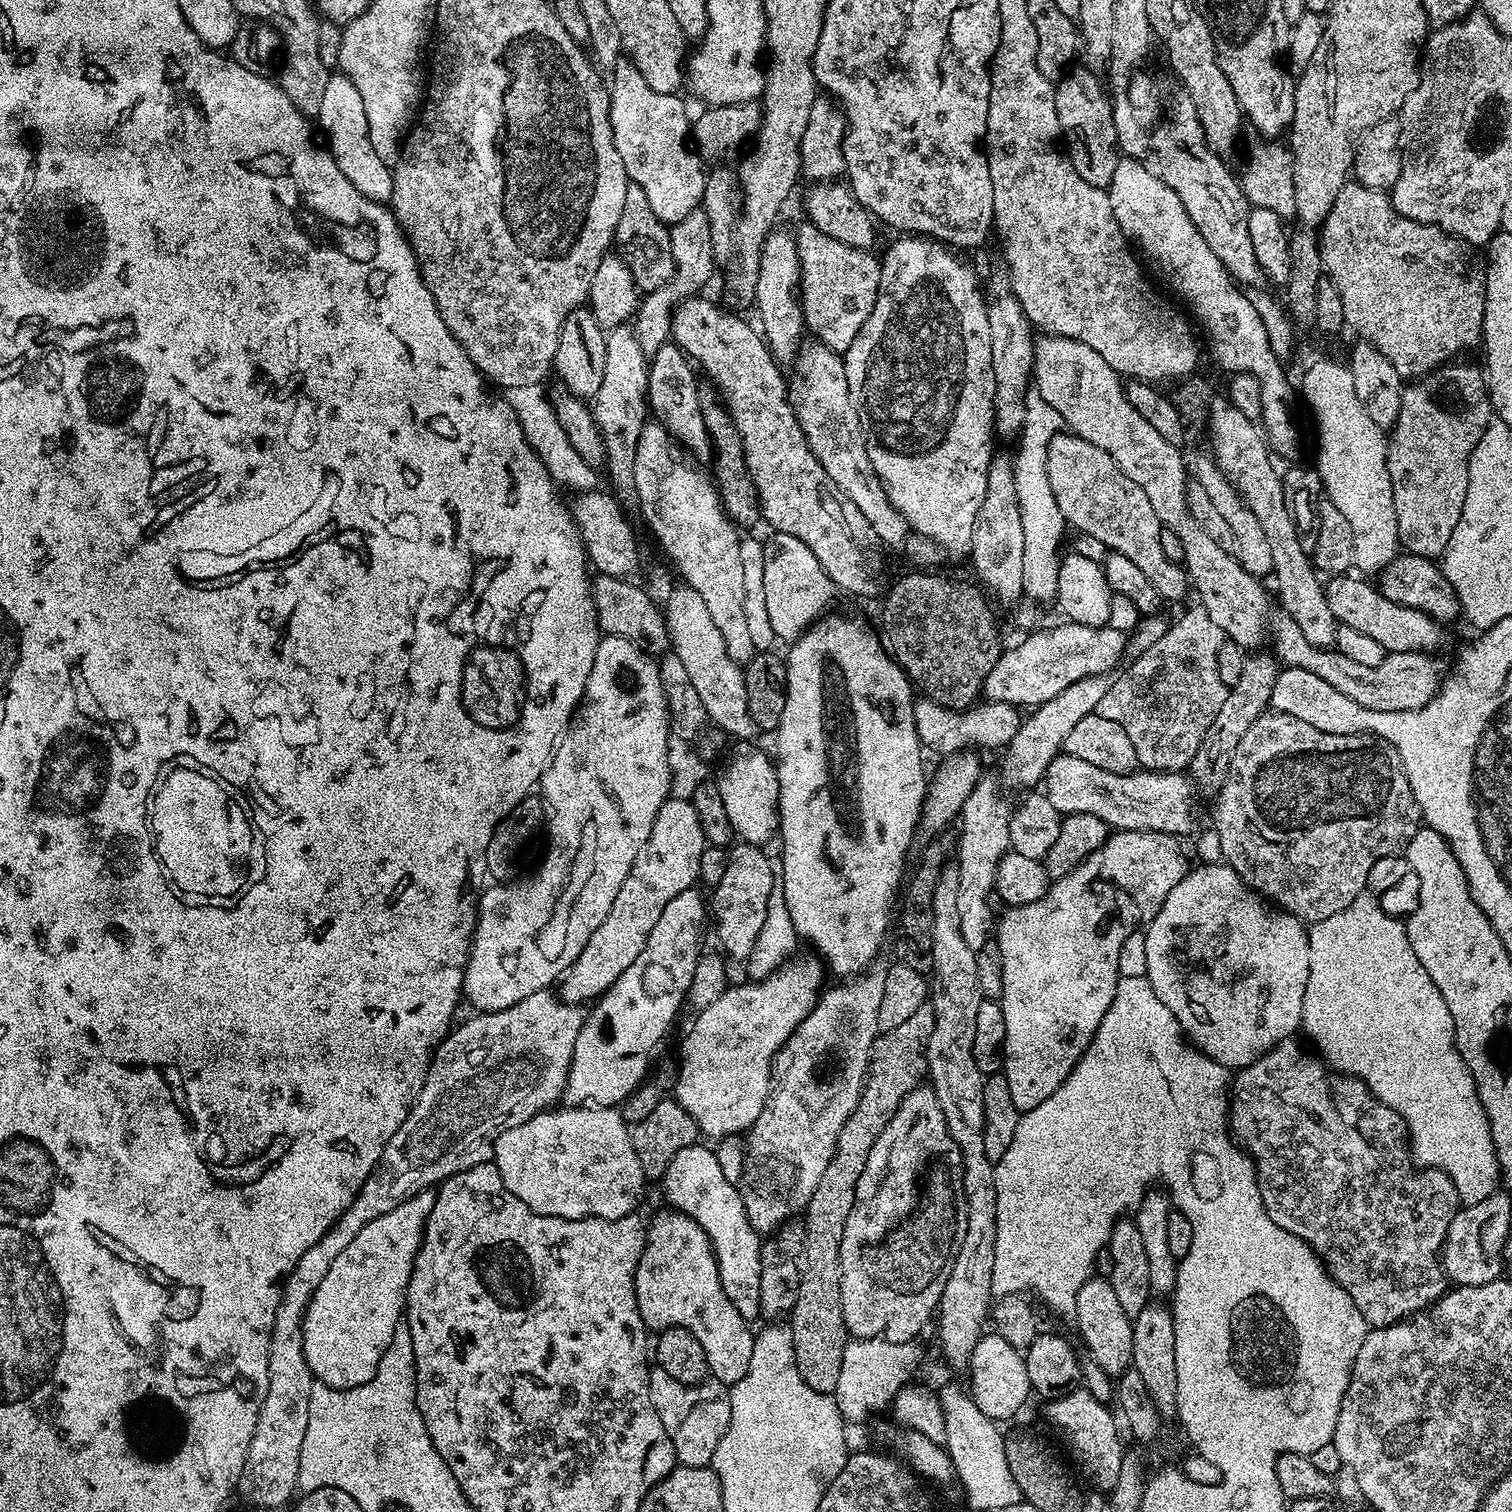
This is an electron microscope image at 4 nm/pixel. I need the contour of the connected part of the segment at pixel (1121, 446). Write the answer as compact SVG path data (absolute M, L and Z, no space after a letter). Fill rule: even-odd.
M1044 334L1041 337L1036 340L1035 391L1039 392L1040 397L1050 406L1054 406L1054 410L1058 410L1061 421L1071 435L1080 436L1083 440L1098 446L1100 450L1106 450L1110 458L1118 462L1122 474L1126 474L1130 482L1138 482L1138 486L1142 486L1142 491L1150 501L1154 514L1158 514L1158 522L1161 526L1174 530L1174 534L1182 542L1183 567L1187 571L1194 592L1200 595L1199 607L1204 608L1206 614L1210 614L1214 626L1218 626L1227 639L1233 640L1242 649L1256 650L1269 636L1272 639L1271 651L1281 665L1310 670L1310 674L1318 674L1322 682L1330 682L1334 690L1346 694L1354 702L1370 710L1414 710L1426 706L1433 700L1442 687L1442 675L1440 676L1439 662L1427 651L1392 650L1384 655L1378 666L1362 666L1362 662L1354 662L1346 658L1346 654L1311 644L1302 634L1302 630L1298 630L1298 622L1294 622L1294 618L1290 618L1287 612L1278 606L1270 592L1268 597L1267 590L1260 585L1263 583L1257 577L1251 576L1236 561L1232 552L1222 550L1222 546L1218 546L1218 542L1214 542L1214 538L1210 538L1210 534L1206 534L1206 530L1202 530L1202 526L1194 522L1190 514L1190 506L1186 502L1190 472L1189 469L1188 472L1184 469L1184 460L1180 457L1181 449L1177 445L1166 442L1166 438L1162 438L1162 434L1158 434L1158 430L1154 430L1154 426L1150 426L1150 422L1146 422L1146 418L1142 418L1142 414L1138 414L1138 410L1130 406L1122 377L1114 370L1114 366L1110 366L1110 362L1106 362L1106 358L1098 354L1098 350L1090 350L1090 346L1077 340L1051 334Z

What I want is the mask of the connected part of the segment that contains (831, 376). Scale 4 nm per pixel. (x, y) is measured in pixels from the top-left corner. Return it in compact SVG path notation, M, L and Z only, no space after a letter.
M805 343L798 352L804 380L791 381L790 384L790 403L806 434L810 450L818 462L822 462L822 470L830 474L834 486L838 486L838 490L842 490L842 494L846 494L846 498L862 510L866 522L874 526L874 534L878 534L885 549L904 548L910 559L926 559L934 552L933 545L925 536L910 534L908 519L890 502L884 484L870 463L870 454L866 454L862 422L858 418L858 410L854 410L854 402L850 402L850 386L846 386L843 355L830 350L825 344L811 343Z

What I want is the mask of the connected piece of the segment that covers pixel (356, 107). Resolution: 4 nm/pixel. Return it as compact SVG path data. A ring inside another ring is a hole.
M342 74L329 75L326 90L322 94L322 106L315 119L324 131L326 147L338 162L338 170L350 178L350 186L371 200L391 201L394 182L392 168L378 154L374 154L374 146L370 146L368 123L366 122L366 106L362 106L362 94L354 87L354 82Z

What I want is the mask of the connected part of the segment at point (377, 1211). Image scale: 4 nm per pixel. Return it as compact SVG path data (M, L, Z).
M555 991L530 994L530 998L522 998L522 1002L514 1002L514 1006L506 1010L472 1014L465 1024L457 1023L433 1051L426 1082L414 1106L406 1114L406 1122L402 1122L402 1126L394 1130L394 1138L386 1142L382 1158L360 1187L360 1193L351 1206L333 1222L329 1232L322 1234L317 1244L310 1246L310 1250L298 1258L280 1289L280 1305L274 1318L274 1330L270 1334L268 1389L260 1407L256 1429L250 1438L250 1450L238 1485L239 1495L244 1495L254 1507L280 1508L298 1492L298 1462L302 1458L302 1438L306 1438L310 1390L314 1383L302 1346L302 1322L314 1290L322 1278L326 1278L326 1270L330 1270L330 1266L334 1266L334 1258L338 1258L338 1254L354 1242L362 1226L374 1222L374 1218L382 1218L382 1214L390 1214L390 1210L403 1200L439 1185L462 1170L470 1170L470 1166L485 1163L493 1155L496 1139L507 1128L522 1126L522 1122L551 1109L563 1097L564 1088L568 1085L574 1042L584 1025L585 1013L580 1011L577 1005L561 1000Z

